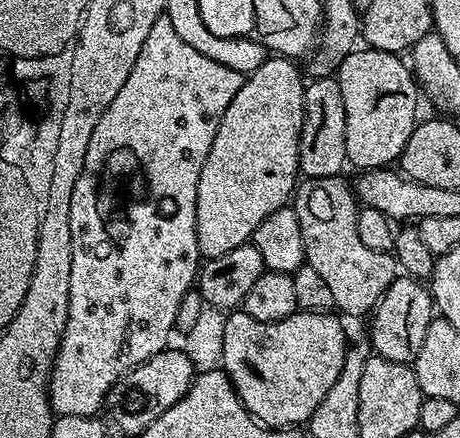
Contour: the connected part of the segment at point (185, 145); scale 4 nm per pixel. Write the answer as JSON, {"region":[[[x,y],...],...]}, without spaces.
{"region":[[[167,16],[153,23],[149,35],[145,35],[145,47],[141,47],[141,55],[137,55],[137,63],[133,63],[133,71],[129,71],[129,79],[125,79],[125,87],[117,91],[113,103],[101,115],[97,127],[93,127],[93,135],[89,135],[89,147],[85,151],[85,159],[81,171],[77,175],[77,183],[73,187],[73,195],[69,203],[69,231],[73,235],[73,267],[69,271],[69,301],[67,303],[67,322],[65,331],[59,340],[59,349],[55,353],[55,363],[51,366],[51,376],[47,379],[47,398],[51,404],[52,414],[64,417],[94,417],[100,411],[103,400],[107,397],[111,385],[122,382],[128,373],[133,371],[145,359],[154,353],[168,348],[167,341],[175,329],[177,307],[185,291],[196,284],[201,268],[201,254],[197,247],[197,183],[201,179],[201,167],[209,155],[209,147],[213,147],[213,135],[217,135],[217,127],[221,123],[221,115],[225,115],[225,107],[233,103],[233,95],[241,91],[244,74],[233,71],[233,67],[221,67],[221,63],[213,63],[213,59],[205,59],[201,51],[193,51],[189,43],[184,43],[177,31],[173,31],[173,23]]]}

